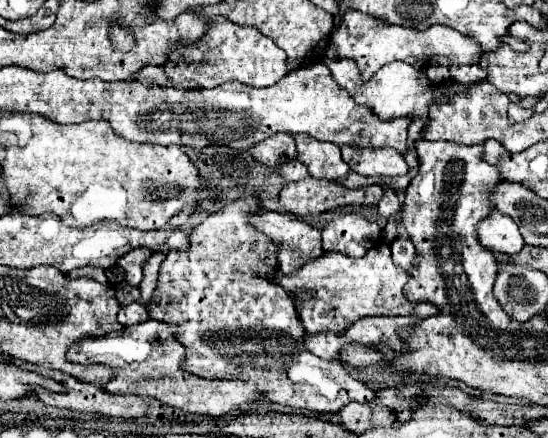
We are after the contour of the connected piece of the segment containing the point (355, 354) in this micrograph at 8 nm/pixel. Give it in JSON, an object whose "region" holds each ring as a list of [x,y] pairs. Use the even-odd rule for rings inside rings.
{"region":[[[348,346],[344,348],[344,356],[338,358],[338,362],[348,362],[350,366],[364,366],[364,364],[376,364],[382,360],[382,354],[370,348],[360,346]]]}

